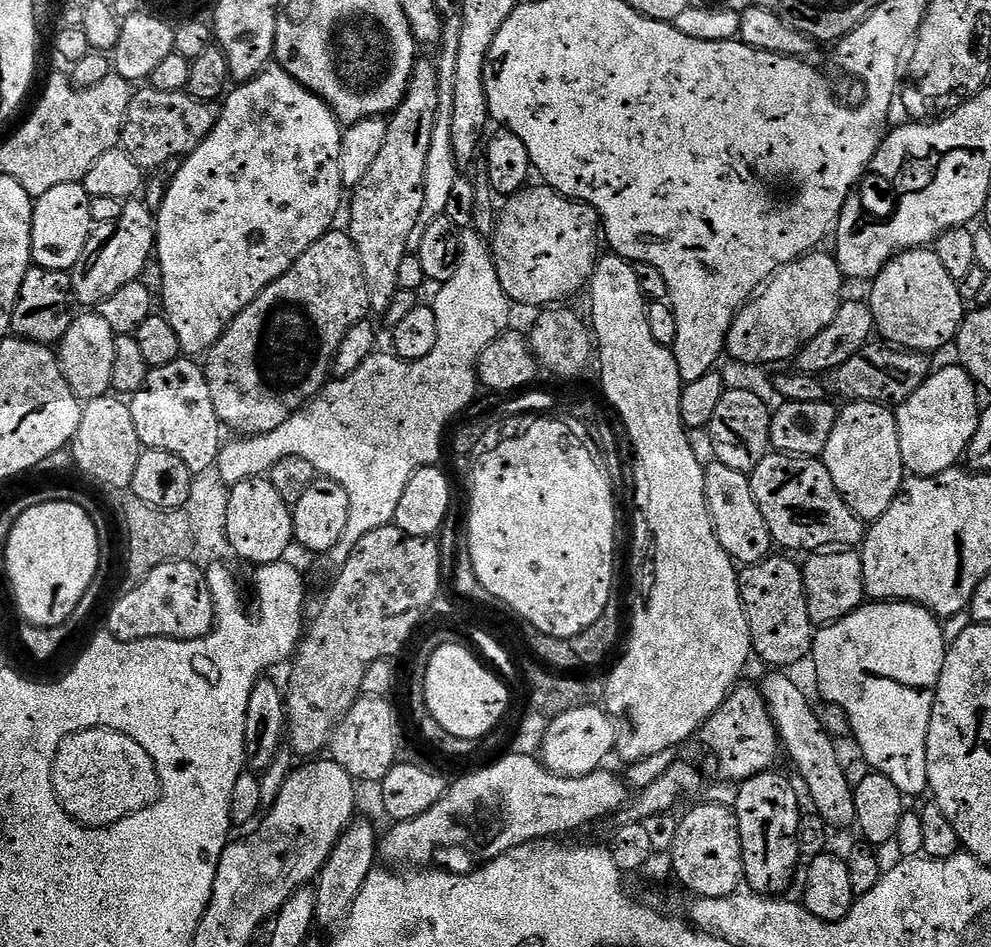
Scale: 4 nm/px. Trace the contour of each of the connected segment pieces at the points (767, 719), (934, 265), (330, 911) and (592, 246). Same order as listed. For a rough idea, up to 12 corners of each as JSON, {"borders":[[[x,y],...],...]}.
{"borders":[[[741,682],[704,724],[724,780],[775,769],[780,735],[757,685]],[[931,247],[900,252],[866,303],[881,341],[933,354],[966,315]],[[353,819],[314,881],[316,924],[339,925],[378,864]],[[550,187],[490,236],[509,301],[556,306],[596,268],[600,215]]]}

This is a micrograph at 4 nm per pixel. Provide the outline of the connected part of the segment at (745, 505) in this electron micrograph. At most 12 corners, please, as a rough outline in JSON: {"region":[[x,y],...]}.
{"region":[[705,467],[708,513],[722,550],[761,564],[774,541],[749,473]]}

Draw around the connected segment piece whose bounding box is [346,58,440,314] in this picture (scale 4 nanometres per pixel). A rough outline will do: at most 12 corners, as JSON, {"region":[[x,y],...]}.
{"region":[[417,59],[346,225],[383,314],[422,214],[440,109]]}

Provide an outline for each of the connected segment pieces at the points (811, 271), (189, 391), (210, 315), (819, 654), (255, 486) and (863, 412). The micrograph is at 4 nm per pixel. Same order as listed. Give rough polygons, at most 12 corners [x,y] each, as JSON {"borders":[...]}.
{"borders":[[[835,255],[787,264],[734,318],[727,355],[791,361],[845,295]],[[203,367],[151,369],[128,404],[141,445],[215,465],[222,425]],[[286,69],[223,97],[155,213],[196,358],[333,227],[342,125]],[[865,602],[812,637],[820,692],[906,797],[946,651],[921,604]],[[267,478],[231,485],[228,547],[252,566],[293,547],[293,509]],[[843,406],[822,459],[871,522],[906,479],[896,413]]]}

